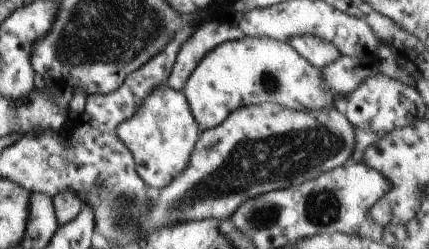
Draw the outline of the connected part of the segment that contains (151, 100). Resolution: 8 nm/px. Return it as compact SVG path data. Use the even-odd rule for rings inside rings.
M168 84L149 92L139 110L117 128L119 140L126 144L135 160L137 174L152 191L167 188L177 174L185 172L200 133L187 98Z

